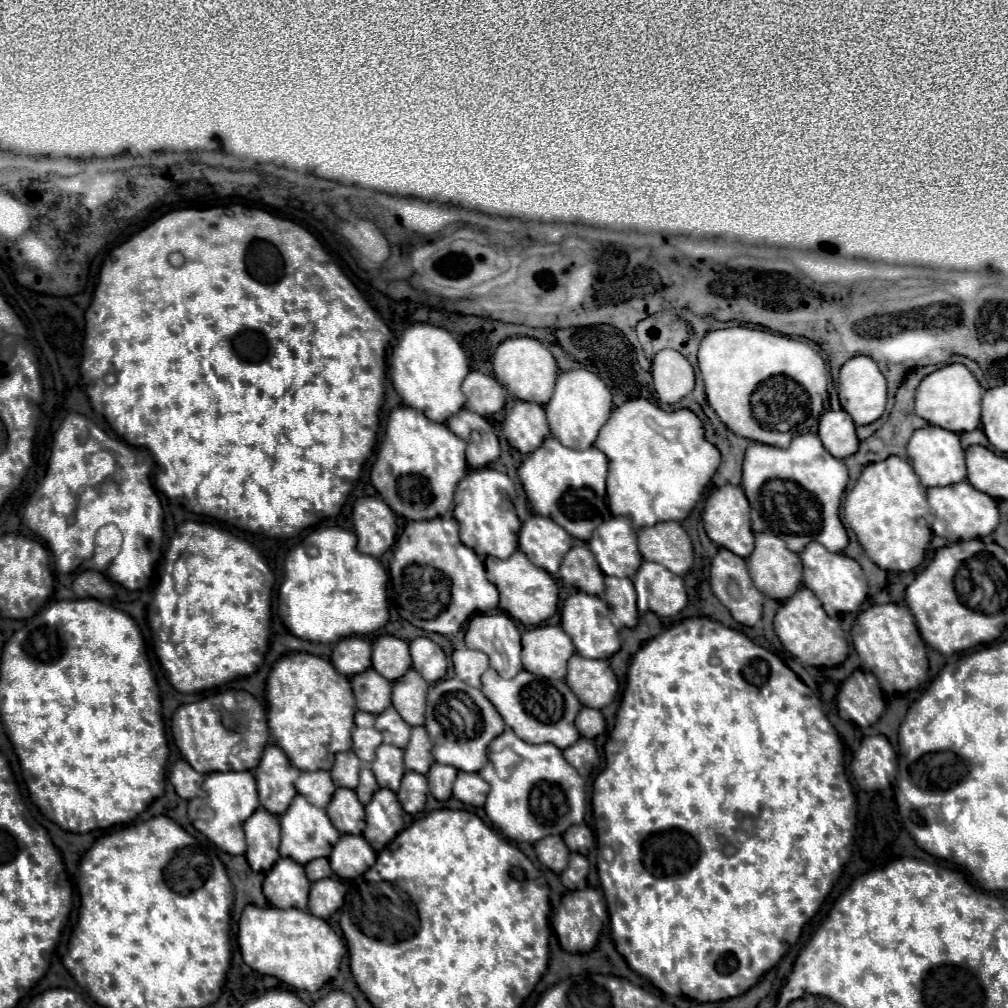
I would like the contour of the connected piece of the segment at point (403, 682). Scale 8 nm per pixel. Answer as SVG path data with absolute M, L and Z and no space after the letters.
M410 669L402 679L394 681L392 705L408 725L424 725L428 683L416 669Z

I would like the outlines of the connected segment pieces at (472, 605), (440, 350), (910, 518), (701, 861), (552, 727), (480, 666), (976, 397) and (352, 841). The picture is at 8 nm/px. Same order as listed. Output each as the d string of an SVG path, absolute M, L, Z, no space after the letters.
M452 515L406 523L390 559L390 579L398 613L424 631L454 635L474 613L498 607L498 591L486 579L484 561L460 543Z
M424 323L410 325L402 333L402 339L394 347L390 361L390 377L398 395L408 407L422 411L424 415L428 415L428 419L436 423L444 423L448 417L464 407L466 397L460 385L468 371L470 367L458 341L446 329Z
M894 455L884 459L884 461L866 465L858 483L846 495L846 501L844 501L846 523L854 529L866 555L884 571L912 571L924 561L926 545L932 537L928 513L930 513L930 507L926 503L926 493L924 493L924 487L920 483L918 475L914 473L912 465L906 459L894 457Z
M690 617L680 623L673 624L670 629L662 631L654 639L646 641L642 649L632 657L630 667L628 667L628 683L624 689L624 697L620 703L620 709L616 713L616 725L609 733L608 740L604 745L606 767L604 771L594 779L594 797L592 797L592 807L594 807L594 821L596 821L596 839L598 841L598 864L597 870L600 875L600 885L606 897L608 913L610 915L611 935L616 945L616 951L626 959L630 969L634 969L638 975L644 975L648 981L652 981L660 991L666 995L686 995L690 999L696 999L700 1003L708 1001L724 1001L730 997L738 997L746 993L768 969L772 969L780 957L796 943L796 939L802 933L804 923L816 915L820 905L824 903L826 895L830 893L836 875L844 867L844 863L850 859L850 845L853 841L853 830L856 824L856 798L850 787L843 765L843 744L828 721L828 717L822 711L822 703L819 696L806 687L804 682L790 669L776 654L768 649L757 645L754 641L740 633L734 631L710 617Z
M488 669L482 679L482 693L498 709L504 723L526 743L552 743L566 749L580 737L574 719L582 703L564 681L542 679L524 669L512 679L502 679L494 669Z
M474 649L454 651L452 663L454 663L456 677L472 687L480 687L480 677L490 667L488 657L482 651L474 651Z
M952 363L936 369L928 377L924 377L916 389L916 415L926 419L930 425L938 425L942 429L964 433L980 427L980 401L982 401L982 385L962 363Z
M342 835L330 855L330 867L340 879L356 879L376 861L376 853L362 835Z

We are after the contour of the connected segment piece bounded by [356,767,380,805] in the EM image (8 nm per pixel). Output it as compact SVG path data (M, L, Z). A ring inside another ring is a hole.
M364 767L364 769L360 771L360 783L358 783L358 787L356 787L356 793L358 793L360 801L366 805L378 789L380 789L380 787L378 787L378 783L376 783L376 777L372 775L370 769Z

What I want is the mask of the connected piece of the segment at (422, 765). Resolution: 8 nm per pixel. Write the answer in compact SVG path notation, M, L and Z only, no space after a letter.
M412 727L412 737L408 741L408 747L404 749L406 769L426 775L432 763L434 763L432 743L430 743L426 729L424 727Z

